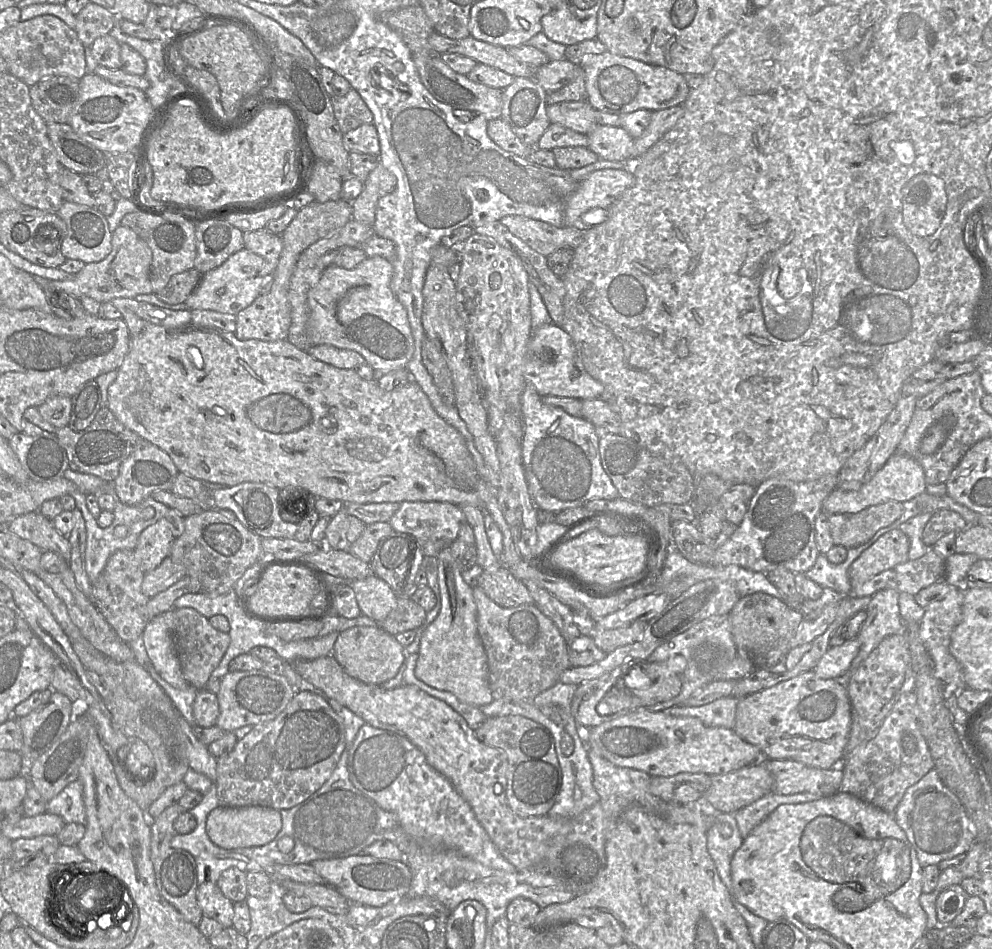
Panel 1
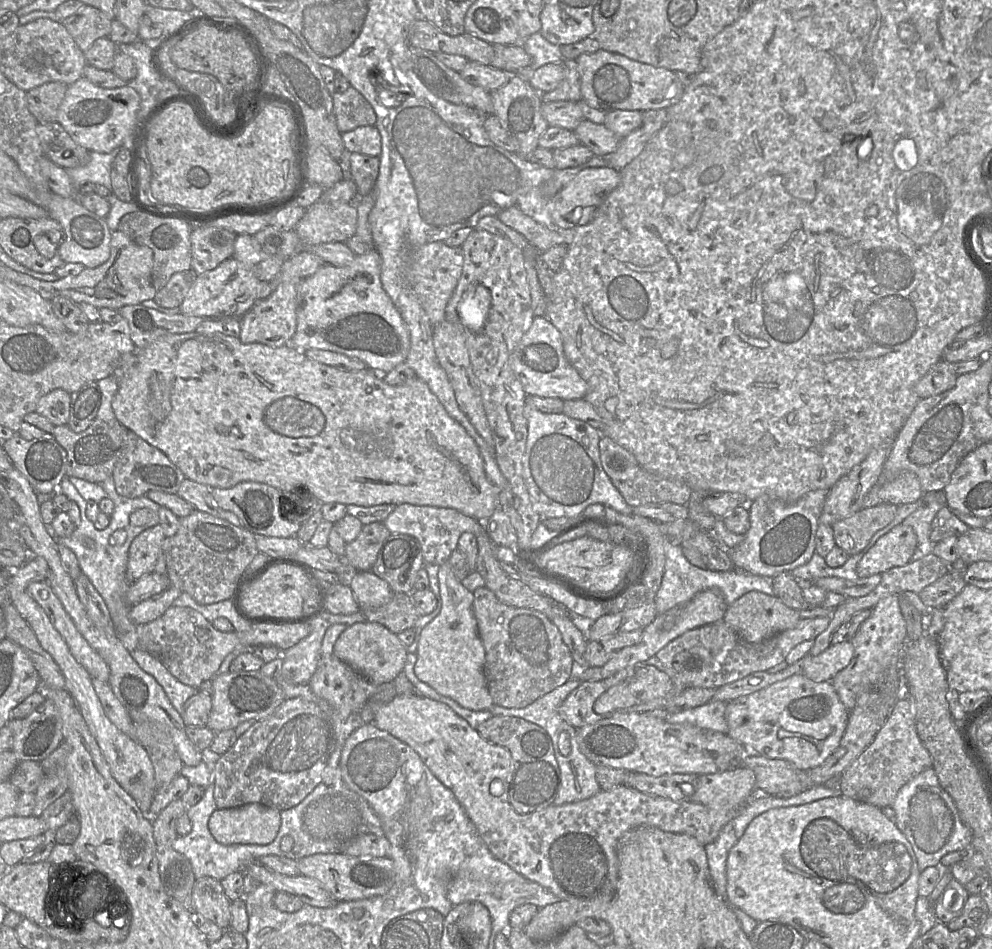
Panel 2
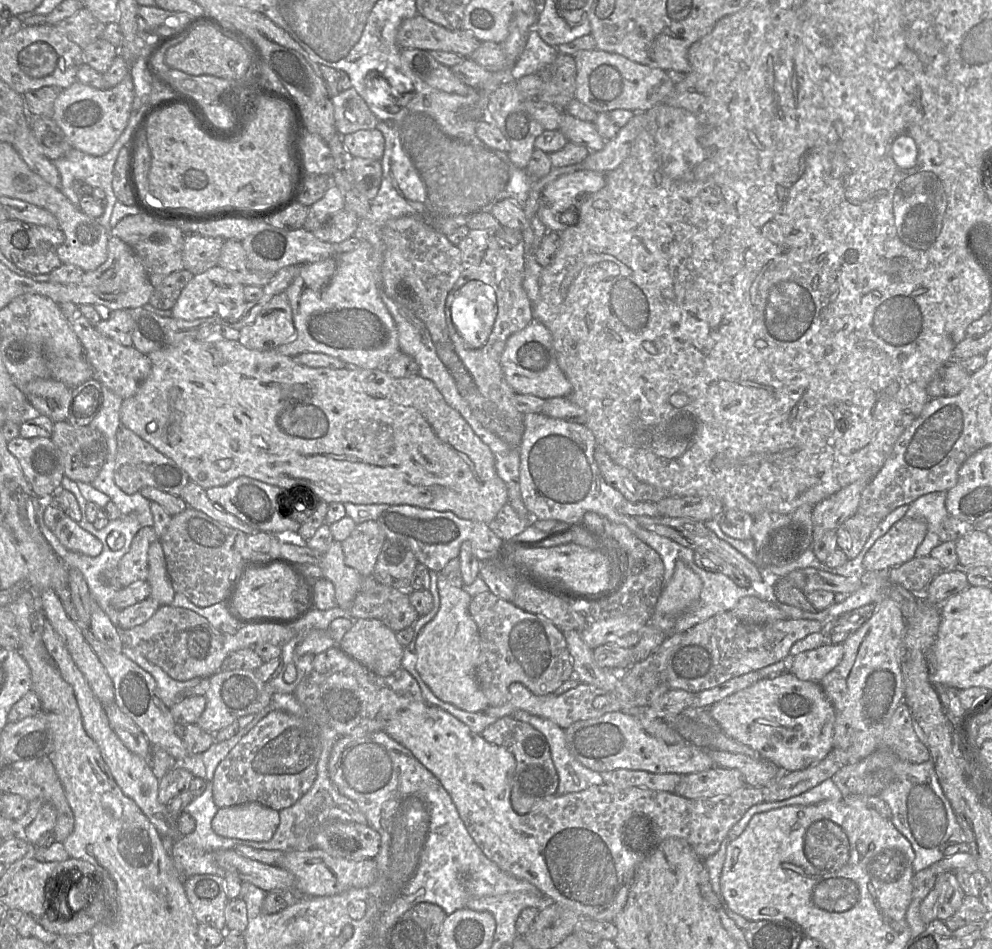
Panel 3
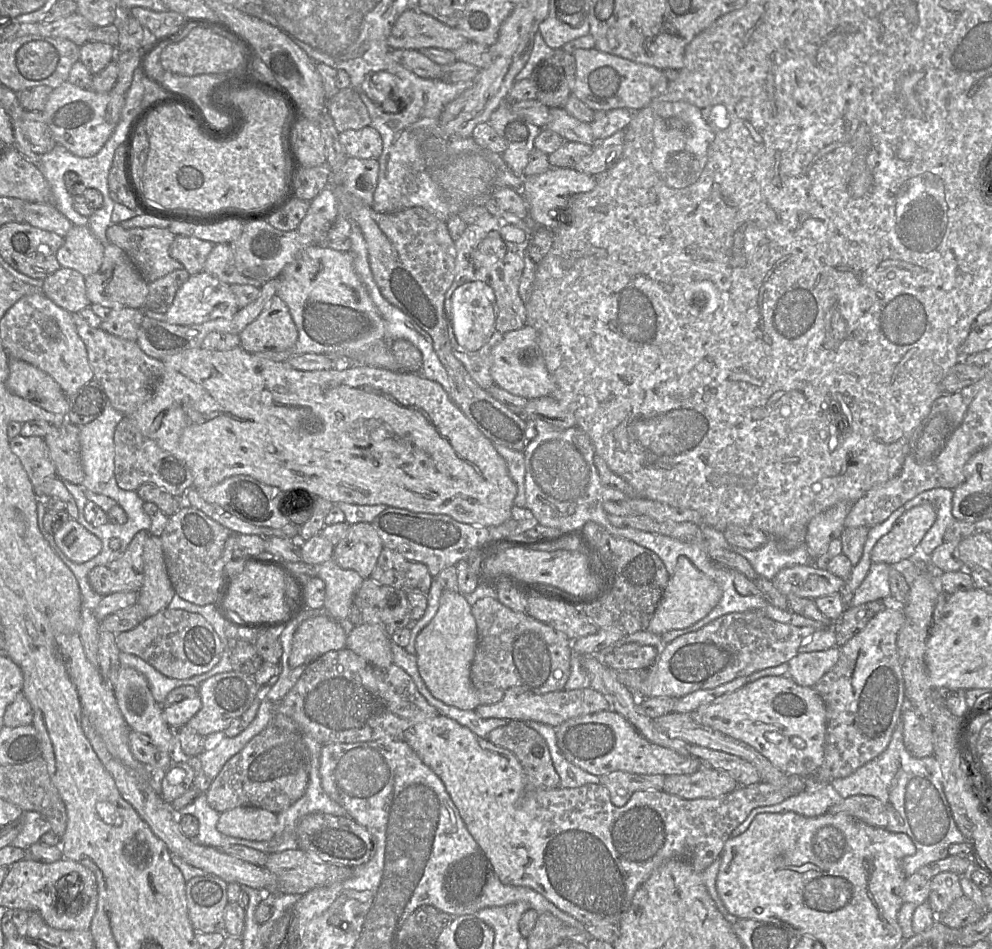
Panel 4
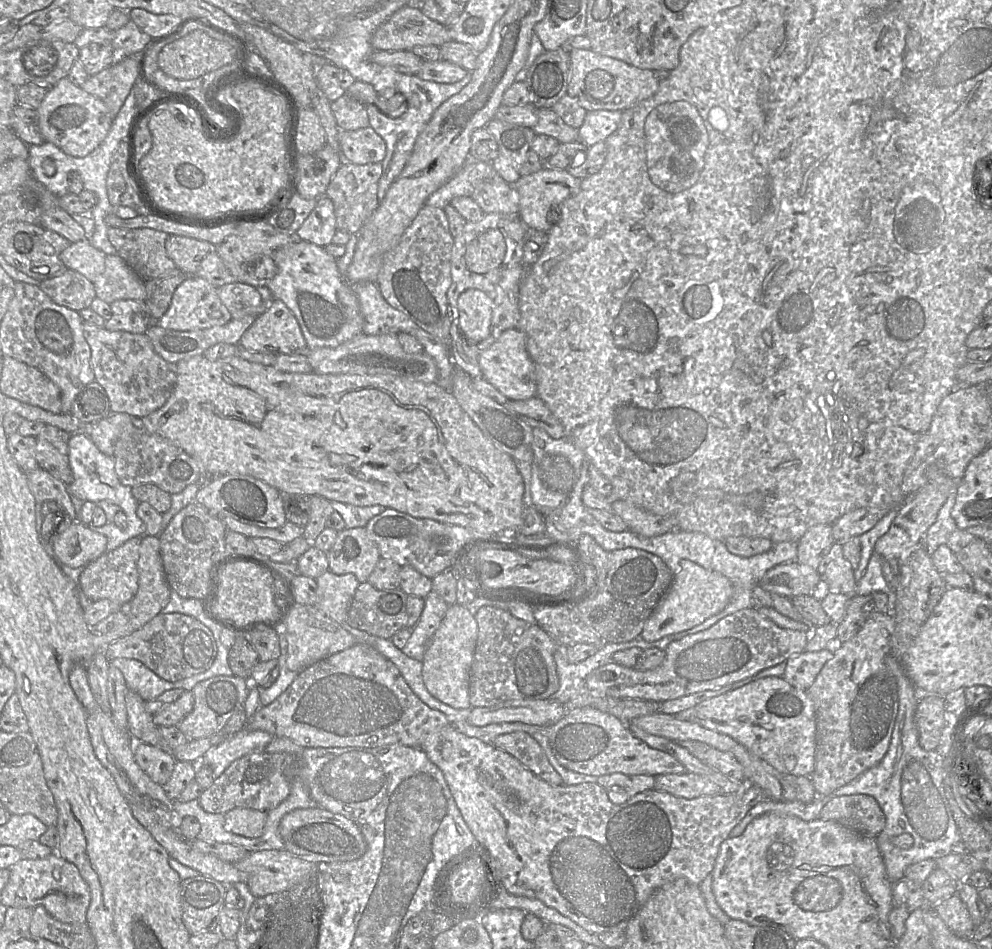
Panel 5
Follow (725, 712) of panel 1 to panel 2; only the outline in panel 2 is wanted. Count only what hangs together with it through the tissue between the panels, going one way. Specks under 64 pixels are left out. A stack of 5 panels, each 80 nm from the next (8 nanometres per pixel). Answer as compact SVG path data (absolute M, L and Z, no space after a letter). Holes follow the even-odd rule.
M710 701L702 706L666 714L666 718L670 723L687 723L705 730L728 734L725 709L725 702Z

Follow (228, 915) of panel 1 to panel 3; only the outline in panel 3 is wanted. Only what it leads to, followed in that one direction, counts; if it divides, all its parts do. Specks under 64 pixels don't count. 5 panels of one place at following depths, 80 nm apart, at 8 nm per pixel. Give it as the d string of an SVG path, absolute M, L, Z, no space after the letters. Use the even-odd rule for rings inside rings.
M195 875L184 879L184 888L199 924L206 924L226 932L225 908L229 899L225 893L224 875Z

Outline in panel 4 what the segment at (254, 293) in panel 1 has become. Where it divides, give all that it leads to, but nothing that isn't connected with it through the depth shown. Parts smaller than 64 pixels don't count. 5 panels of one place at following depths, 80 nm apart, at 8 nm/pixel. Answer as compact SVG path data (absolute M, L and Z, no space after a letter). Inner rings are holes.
M202 271L191 275L175 294L174 300L165 314L144 308L144 315L173 325L188 326L202 324L216 319L230 319L238 311L236 298L230 290L230 285L221 282L215 276Z

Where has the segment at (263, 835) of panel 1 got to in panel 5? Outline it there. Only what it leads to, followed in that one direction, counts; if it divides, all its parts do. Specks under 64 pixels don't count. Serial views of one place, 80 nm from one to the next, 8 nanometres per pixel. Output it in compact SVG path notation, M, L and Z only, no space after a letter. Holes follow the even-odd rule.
M234 808L224 814L224 829L246 838L258 838L262 835L267 821L267 812Z

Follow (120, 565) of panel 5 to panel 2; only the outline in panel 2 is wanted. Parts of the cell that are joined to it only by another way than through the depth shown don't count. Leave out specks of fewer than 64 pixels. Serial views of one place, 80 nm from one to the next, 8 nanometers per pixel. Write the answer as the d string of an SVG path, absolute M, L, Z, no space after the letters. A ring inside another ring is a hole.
M160 524L141 532L132 542L126 568L126 578L133 583L145 574L154 571L157 559L163 552L166 539Z

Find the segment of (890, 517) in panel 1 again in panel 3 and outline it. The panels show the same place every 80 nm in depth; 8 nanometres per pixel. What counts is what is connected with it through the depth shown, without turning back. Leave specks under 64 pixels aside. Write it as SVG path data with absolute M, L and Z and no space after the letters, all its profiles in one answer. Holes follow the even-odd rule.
M854 514L836 530L837 544L848 557L854 559L863 549L868 537L879 524L879 519Z

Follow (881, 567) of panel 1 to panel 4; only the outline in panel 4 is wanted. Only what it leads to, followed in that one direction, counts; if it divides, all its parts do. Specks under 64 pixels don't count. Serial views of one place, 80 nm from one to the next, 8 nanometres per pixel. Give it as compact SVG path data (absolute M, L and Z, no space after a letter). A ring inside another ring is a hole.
M930 503L921 504L904 512L893 524L891 530L883 535L871 551L871 561L875 563L886 563L894 565L901 560L912 558L919 551L919 544L927 531L934 524L937 517L935 507Z

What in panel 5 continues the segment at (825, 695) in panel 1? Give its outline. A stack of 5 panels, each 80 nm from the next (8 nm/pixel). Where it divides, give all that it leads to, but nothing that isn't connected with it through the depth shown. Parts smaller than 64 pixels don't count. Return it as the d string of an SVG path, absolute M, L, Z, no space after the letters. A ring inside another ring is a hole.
M765 677L681 711L678 719L725 734L742 744L777 771L809 776L815 768L816 721L806 691L794 688L783 677Z

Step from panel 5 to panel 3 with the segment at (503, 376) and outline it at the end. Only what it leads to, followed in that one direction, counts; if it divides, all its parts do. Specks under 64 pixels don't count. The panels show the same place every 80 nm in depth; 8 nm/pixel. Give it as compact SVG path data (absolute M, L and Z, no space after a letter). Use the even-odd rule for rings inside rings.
M532 319L528 326L507 339L500 363L507 383L517 394L547 400L568 397L572 391L571 383L558 366L552 335L538 320Z

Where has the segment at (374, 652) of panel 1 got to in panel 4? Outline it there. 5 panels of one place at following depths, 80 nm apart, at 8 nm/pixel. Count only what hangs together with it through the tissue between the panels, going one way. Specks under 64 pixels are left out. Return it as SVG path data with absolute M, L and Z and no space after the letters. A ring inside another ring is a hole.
M377 624L355 626L346 639L346 648L378 668L393 664L391 636Z

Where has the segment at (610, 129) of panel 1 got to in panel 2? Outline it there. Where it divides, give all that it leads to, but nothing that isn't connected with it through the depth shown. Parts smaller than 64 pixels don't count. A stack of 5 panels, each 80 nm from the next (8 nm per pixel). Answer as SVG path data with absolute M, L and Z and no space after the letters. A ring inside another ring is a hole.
M583 119L574 129L574 133L580 143L587 146L598 157L614 152L621 139L604 124L597 124L588 119Z

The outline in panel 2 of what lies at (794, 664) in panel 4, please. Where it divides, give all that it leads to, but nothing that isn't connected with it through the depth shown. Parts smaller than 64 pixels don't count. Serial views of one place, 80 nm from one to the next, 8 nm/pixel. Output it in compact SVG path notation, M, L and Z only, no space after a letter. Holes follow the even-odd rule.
M851 641L830 646L816 656L804 656L801 673L814 682L831 681L841 670L846 668L854 654Z

